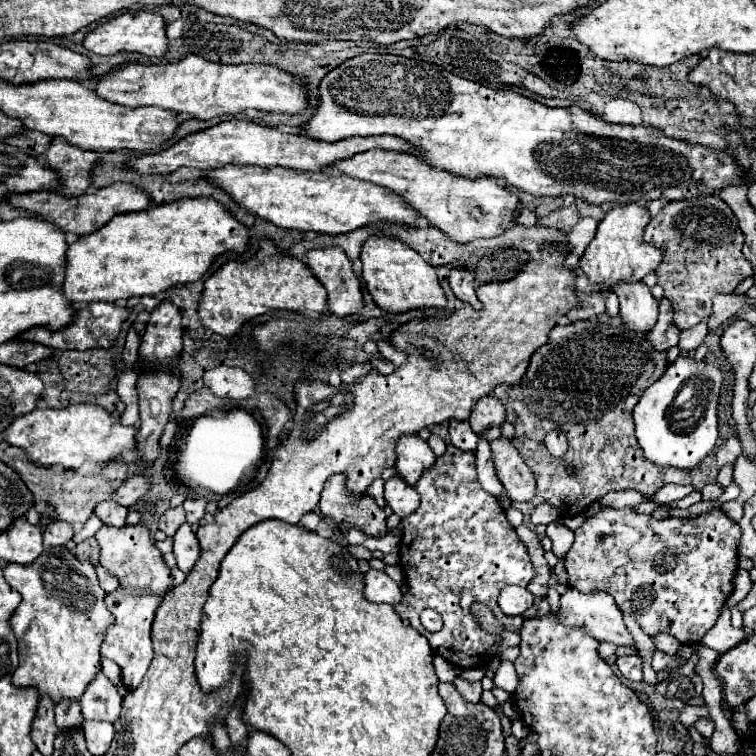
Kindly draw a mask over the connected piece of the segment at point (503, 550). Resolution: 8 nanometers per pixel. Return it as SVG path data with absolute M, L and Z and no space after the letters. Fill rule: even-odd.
M448 444L446 454L440 456L432 468L428 468L418 484L416 484L416 492L422 498L420 508L406 516L406 520L402 520L402 544L400 544L400 568L406 576L406 588L408 594L402 596L402 602L396 604L396 612L402 618L410 620L410 626L416 628L422 636L428 638L432 652L436 656L446 658L450 664L460 666L460 670L468 668L478 668L478 666L486 666L496 652L490 652L492 648L498 648L498 638L494 634L484 632L476 622L474 616L470 614L470 606L474 602L482 602L486 604L494 616L506 626L506 630L512 632L520 632L524 618L522 616L504 616L504 612L500 612L498 608L498 594L504 586L508 584L516 584L516 586L528 586L528 582L534 578L534 568L530 564L526 546L518 540L516 530L508 524L504 508L498 504L498 500L488 494L476 476L476 462L474 462L474 454L472 452L462 452L458 448L454 448L452 444ZM424 608L434 608L442 620L444 626L440 632L432 634L426 632L424 626L420 624L420 612Z

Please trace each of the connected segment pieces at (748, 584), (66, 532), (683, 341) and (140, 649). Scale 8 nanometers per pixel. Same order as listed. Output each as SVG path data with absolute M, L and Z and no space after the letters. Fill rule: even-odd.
M736 568L736 574L734 574L734 580L732 582L734 582L734 592L728 598L728 602L726 602L728 608L734 608L750 592L750 588L752 588L752 580L750 580L748 572L742 570L742 568Z
M54 520L46 532L44 532L44 546L54 548L54 546L64 546L70 538L74 536L74 526L68 522Z
M702 322L702 324L698 324L698 326L690 328L690 330L680 330L680 342L678 342L678 348L684 350L684 352L692 352L692 350L696 350L696 348L704 342L706 334L708 334L706 322Z
M118 588L114 594L106 596L106 606L114 614L116 620L114 620L114 626L110 626L106 640L102 642L102 656L114 660L120 666L122 682L130 690L140 686L140 682L146 676L146 670L150 666L150 660L154 656L150 628L152 628L152 620L156 616L160 602L162 602L162 596L126 596L126 592L122 588Z

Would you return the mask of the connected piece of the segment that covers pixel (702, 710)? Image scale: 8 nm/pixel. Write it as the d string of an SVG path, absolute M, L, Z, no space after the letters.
M684 706L684 708L680 708L678 710L678 718L680 718L680 722L684 724L684 726L692 726L692 724L696 724L700 718L706 718L706 720L710 720L710 714L708 714L708 708L706 706Z

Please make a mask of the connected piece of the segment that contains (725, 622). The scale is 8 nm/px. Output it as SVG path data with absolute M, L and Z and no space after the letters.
M724 606L720 618L716 620L716 624L706 632L706 636L702 638L702 644L706 644L712 650L720 650L726 652L730 648L734 648L745 638L743 629L734 628L731 624L731 611Z

